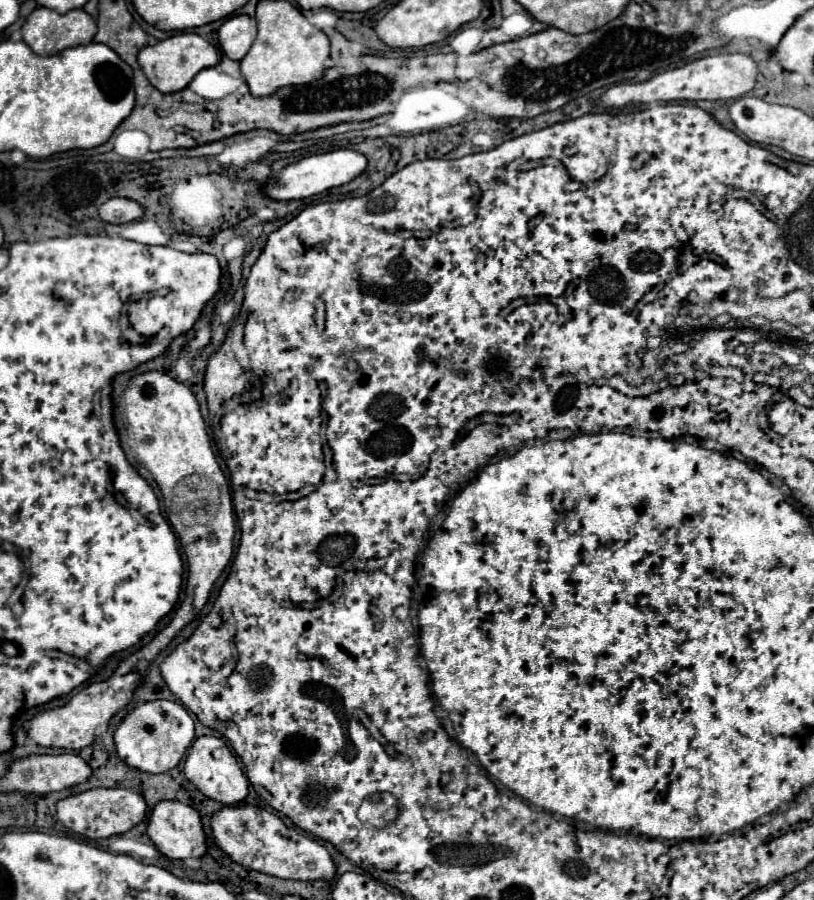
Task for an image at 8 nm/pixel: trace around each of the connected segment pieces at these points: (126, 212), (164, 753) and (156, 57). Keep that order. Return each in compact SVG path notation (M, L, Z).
M111 198L99 208L99 218L109 224L127 224L139 220L143 216L143 208L129 198Z
M153 700L153 702L143 702L137 704L115 728L113 732L113 742L117 748L119 758L137 770L143 772L167 772L173 770L187 748L193 742L193 718L189 712L175 700Z
M175 34L171 38L165 38L153 46L145 46L139 50L137 54L137 62L141 66L141 70L145 72L145 76L149 78L149 82L159 90L159 92L179 92L183 88L187 88L187 84L191 82L191 78L209 66L215 66L221 60L221 52L209 44L205 38L201 38L199 34Z

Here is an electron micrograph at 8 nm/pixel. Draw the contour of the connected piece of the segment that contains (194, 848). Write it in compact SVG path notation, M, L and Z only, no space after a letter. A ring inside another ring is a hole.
M177 800L162 801L151 810L151 816L147 820L147 836L169 858L199 858L207 852L207 840L199 814L191 806ZM187 830L195 830L195 834L187 834Z

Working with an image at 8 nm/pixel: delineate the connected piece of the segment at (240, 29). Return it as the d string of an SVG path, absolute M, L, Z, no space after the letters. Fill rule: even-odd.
M237 14L227 18L219 28L219 46L227 58L241 60L249 52L256 36L256 19L247 14Z

